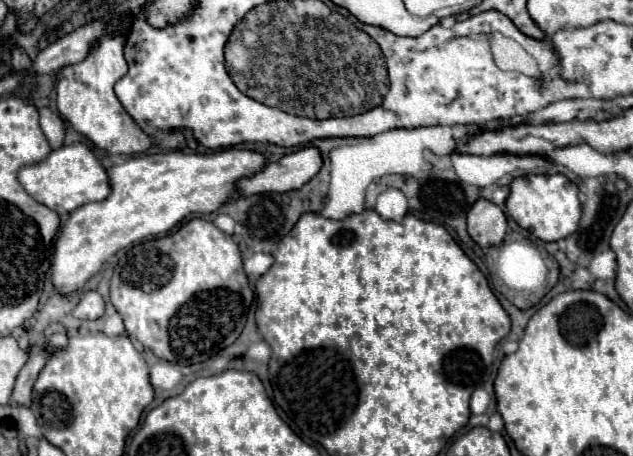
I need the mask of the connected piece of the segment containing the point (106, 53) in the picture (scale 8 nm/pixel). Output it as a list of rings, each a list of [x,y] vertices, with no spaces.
[[[103,35],[81,63],[65,65],[59,73],[57,109],[61,117],[73,125],[75,131],[89,137],[99,149],[105,149],[107,153],[127,155],[147,151],[151,147],[151,139],[127,115],[113,91],[113,85],[127,73],[123,45],[125,39],[121,35]]]

